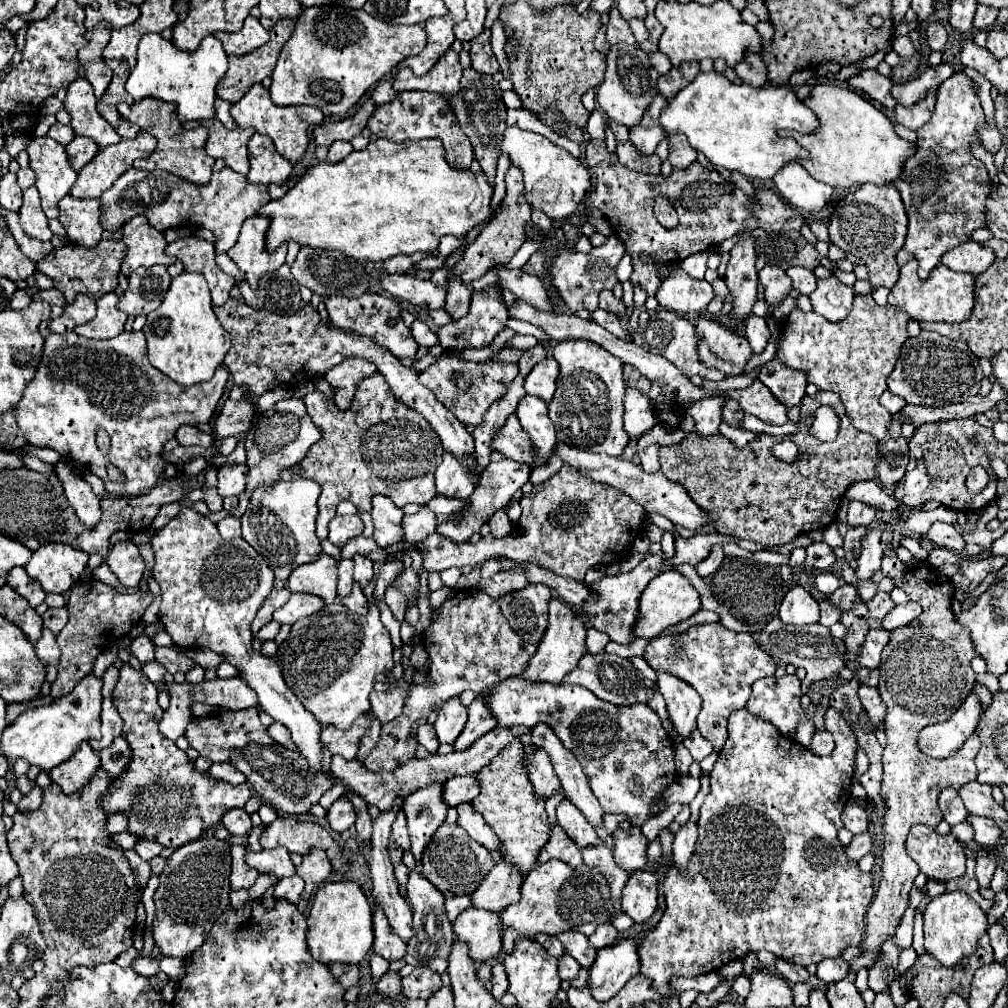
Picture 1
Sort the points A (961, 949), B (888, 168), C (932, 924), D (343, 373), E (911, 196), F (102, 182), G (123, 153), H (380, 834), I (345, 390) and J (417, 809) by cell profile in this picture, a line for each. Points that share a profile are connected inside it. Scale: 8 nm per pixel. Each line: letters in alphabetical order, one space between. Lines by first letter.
A C
B
D I
E
F G
H
J

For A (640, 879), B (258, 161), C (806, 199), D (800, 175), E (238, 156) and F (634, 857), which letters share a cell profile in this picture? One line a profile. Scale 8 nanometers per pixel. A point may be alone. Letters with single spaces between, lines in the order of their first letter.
A
B
C D
E
F

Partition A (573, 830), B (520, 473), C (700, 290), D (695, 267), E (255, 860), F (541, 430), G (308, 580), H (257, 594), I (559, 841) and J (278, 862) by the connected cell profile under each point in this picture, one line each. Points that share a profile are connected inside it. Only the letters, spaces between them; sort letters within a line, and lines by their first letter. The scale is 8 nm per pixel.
A
B
C
D
E J
F
G
H
I

